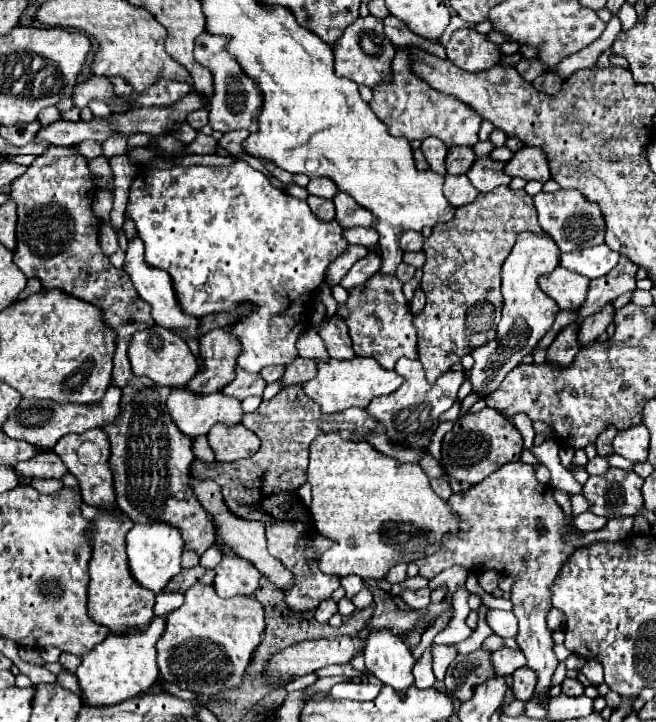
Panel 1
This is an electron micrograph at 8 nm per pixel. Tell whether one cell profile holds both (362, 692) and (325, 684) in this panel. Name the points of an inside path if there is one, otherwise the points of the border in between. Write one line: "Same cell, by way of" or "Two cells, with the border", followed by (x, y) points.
Two cells, with the border (329, 695), (330, 690), (336, 684), (345, 681), (351, 681)

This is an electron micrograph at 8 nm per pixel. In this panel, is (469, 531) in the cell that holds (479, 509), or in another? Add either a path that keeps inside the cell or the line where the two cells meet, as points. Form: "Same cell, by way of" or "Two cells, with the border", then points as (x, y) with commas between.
Same cell, by way of (483, 522)

